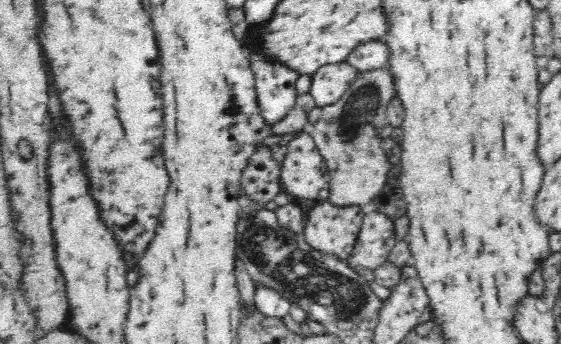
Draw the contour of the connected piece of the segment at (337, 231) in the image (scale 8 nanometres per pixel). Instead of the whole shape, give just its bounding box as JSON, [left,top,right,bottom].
[300,198,368,261]

